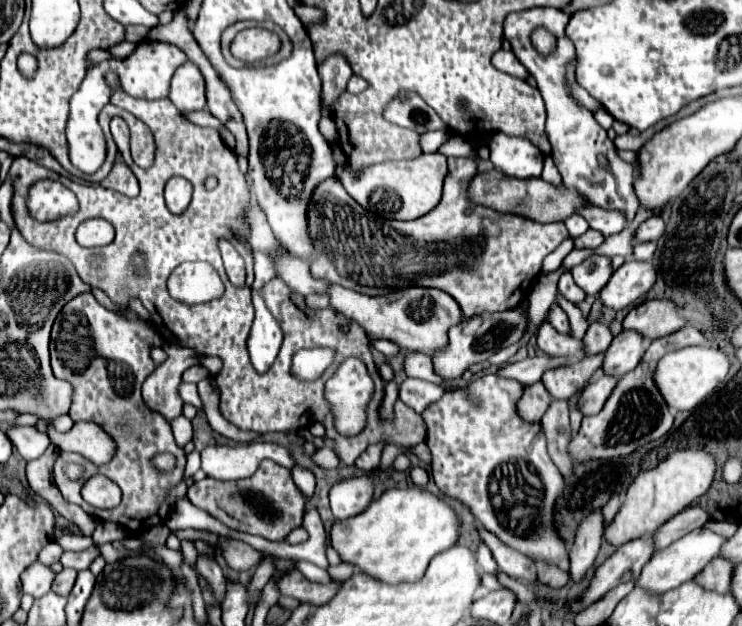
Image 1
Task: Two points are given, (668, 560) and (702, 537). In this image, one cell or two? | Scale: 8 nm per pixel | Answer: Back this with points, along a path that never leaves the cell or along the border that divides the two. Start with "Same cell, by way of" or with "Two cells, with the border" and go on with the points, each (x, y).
Same cell, by way of (685, 553)

